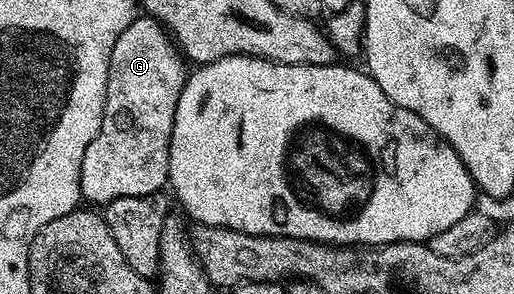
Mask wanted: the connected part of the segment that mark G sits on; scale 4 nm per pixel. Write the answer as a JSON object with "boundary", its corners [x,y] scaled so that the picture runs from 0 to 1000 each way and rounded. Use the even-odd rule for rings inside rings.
{"boundary":[[[261,54],[247,105],[224,133],[193,459],[177,473],[161,527],[158,663],[167,687],[202,704],[233,670],[294,663],[323,639],[333,446],[340,432],[340,364],[360,293],[360,221],[350,163],[304,58]]]}

